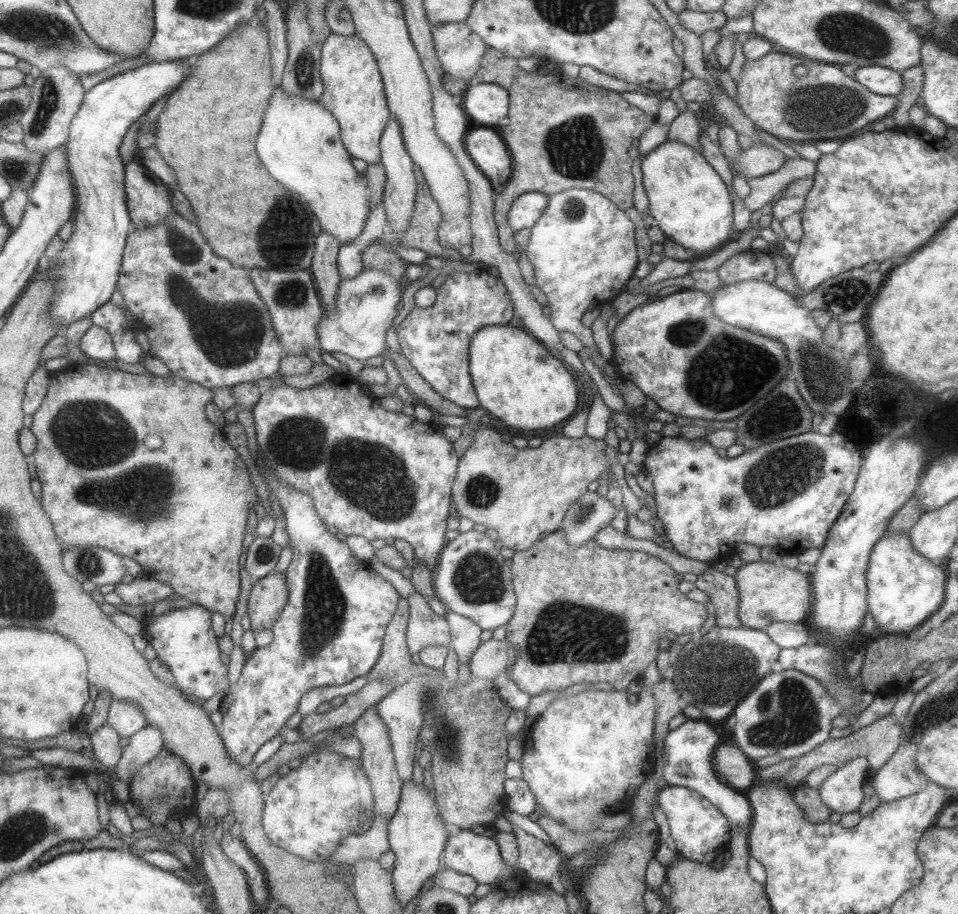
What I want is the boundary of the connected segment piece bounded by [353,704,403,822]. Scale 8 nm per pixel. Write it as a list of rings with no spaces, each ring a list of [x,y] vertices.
[[[377,704],[368,708],[358,720],[355,720],[353,727],[355,730],[354,736],[358,737],[358,740],[363,744],[363,755],[359,761],[366,772],[366,776],[368,776],[368,780],[370,780],[375,814],[376,816],[386,817],[389,822],[398,808],[403,782],[400,780],[398,772],[396,772],[396,761],[389,730],[382,717],[379,717],[377,713]]]

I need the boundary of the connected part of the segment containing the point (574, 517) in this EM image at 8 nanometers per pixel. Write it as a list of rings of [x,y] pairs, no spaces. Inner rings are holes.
[[[587,491],[581,496],[580,501],[576,501],[564,515],[560,532],[564,532],[564,538],[568,542],[568,546],[578,547],[586,544],[588,540],[594,540],[596,534],[602,528],[609,527],[612,520],[616,517],[616,506],[607,500],[606,497],[598,495],[596,492]]]

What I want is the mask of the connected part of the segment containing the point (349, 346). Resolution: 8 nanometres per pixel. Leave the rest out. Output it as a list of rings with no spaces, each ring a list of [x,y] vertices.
[[[362,269],[356,278],[342,279],[333,307],[324,308],[317,326],[319,348],[329,353],[342,352],[366,361],[383,355],[387,349],[386,332],[397,315],[396,304],[403,300],[402,282],[382,269]]]

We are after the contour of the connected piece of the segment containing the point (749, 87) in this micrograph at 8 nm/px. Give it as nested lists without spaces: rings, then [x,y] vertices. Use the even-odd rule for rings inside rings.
[[[779,49],[758,60],[745,61],[736,86],[736,99],[756,128],[796,143],[840,138],[870,122],[882,121],[884,116],[895,111],[899,99],[870,92],[854,78],[846,76],[836,64],[810,60]],[[796,65],[805,66],[807,74],[795,76],[792,70]]]

